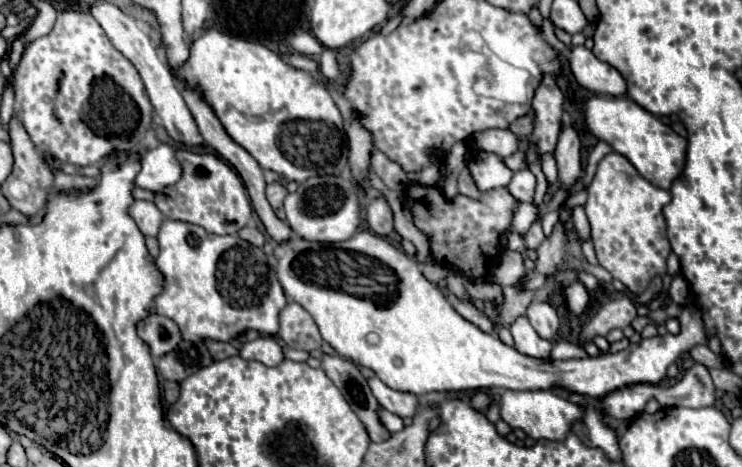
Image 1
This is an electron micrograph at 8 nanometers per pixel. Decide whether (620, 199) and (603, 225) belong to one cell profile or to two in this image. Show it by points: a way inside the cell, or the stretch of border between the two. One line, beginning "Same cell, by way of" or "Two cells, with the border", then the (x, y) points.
Same cell, by way of (627, 210), (611, 221)

